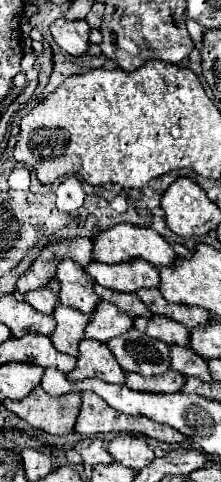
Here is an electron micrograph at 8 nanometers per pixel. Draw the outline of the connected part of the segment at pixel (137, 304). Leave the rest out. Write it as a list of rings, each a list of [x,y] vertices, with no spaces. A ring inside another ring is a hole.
[[[95,283],[95,293],[99,295],[99,299],[103,299],[103,301],[111,301],[113,305],[117,305],[119,309],[123,309],[123,311],[127,311],[127,313],[131,313],[133,311],[133,315],[131,317],[151,317],[151,311],[145,307],[145,303],[133,293],[117,293],[117,291],[111,291],[111,289],[107,289],[107,287],[101,287],[101,285],[97,285]]]

